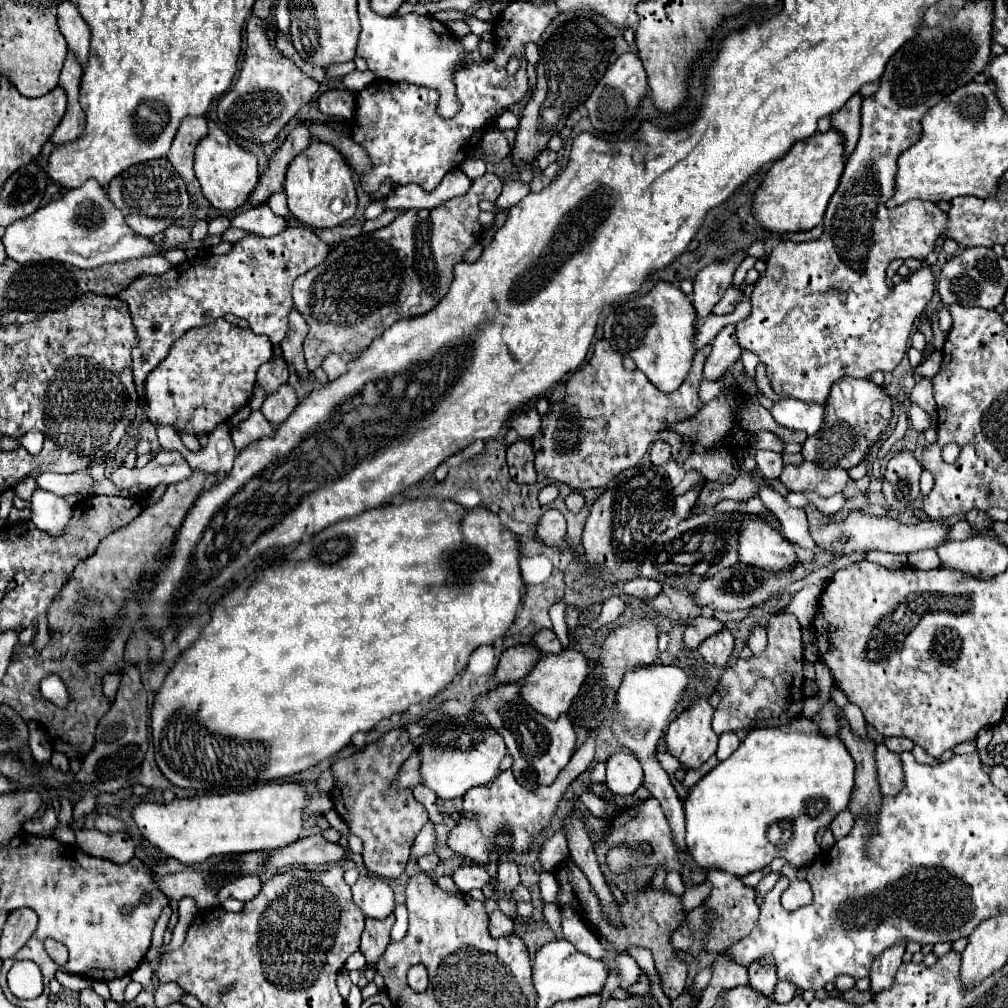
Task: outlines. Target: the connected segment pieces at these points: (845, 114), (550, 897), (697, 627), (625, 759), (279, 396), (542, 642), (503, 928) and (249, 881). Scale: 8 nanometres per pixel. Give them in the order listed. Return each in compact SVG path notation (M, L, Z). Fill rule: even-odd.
M853 95L853 99L845 103L843 111L839 111L837 115L831 115L831 127L839 131L843 137L845 157L849 157L857 145L859 131L861 131L859 119L861 119L861 97L859 95Z
M541 875L541 881L539 881L539 887L541 887L541 895L547 903L553 903L557 905L557 895L559 895L559 883L555 879L555 875Z
M695 617L687 627L685 627L685 633L683 633L683 649L685 651L695 651L703 639L711 637L713 633L721 631L723 629L723 623L719 623L717 619L713 617Z
M629 751L607 757L607 787L617 795L633 795L641 787L641 765Z
M285 383L285 385L281 385L275 393L271 393L265 399L261 411L263 411L267 421L271 421L271 423L283 423L291 415L291 411L295 409L297 403L299 401L297 401L295 389Z
M539 631L535 637L533 637L533 645L543 653L557 653L561 651L561 643L557 639L557 635L553 631Z
M499 909L489 915L489 923L491 923L491 933L495 933L495 937L513 933L513 921L507 919L507 915L503 915Z
M247 875L245 879L235 879L233 883L227 883L219 893L217 899L219 903L225 903L227 899L239 899L239 901L249 901L261 891L261 879L257 875Z

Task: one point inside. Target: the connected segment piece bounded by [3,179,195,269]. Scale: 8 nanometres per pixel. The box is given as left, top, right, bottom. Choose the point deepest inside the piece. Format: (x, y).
(84, 228)

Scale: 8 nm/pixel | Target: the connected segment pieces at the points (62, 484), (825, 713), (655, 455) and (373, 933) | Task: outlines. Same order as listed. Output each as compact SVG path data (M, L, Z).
M41 473L37 477L37 485L41 489L47 489L55 495L71 495L71 493L81 493L81 495L93 495L93 489L89 487L89 479L85 479L85 473L71 473L71 475L57 475L57 473Z
M829 699L827 703L823 703L821 711L813 717L813 723L819 727L819 731L823 731L823 735L831 735L831 737L839 735L841 731L841 719L837 717L839 711L841 709Z
M657 441L657 443L651 447L649 457L651 457L651 463L653 463L653 465L667 465L669 459L671 459L669 445L667 445L665 441Z
M389 915L387 919L365 919L365 931L361 935L361 951L369 963L369 967L372 967L376 973L374 982L377 983L377 987L381 991L385 991L384 979L379 975L376 969L376 963L383 955L385 947L389 945L389 931L395 923L395 915Z

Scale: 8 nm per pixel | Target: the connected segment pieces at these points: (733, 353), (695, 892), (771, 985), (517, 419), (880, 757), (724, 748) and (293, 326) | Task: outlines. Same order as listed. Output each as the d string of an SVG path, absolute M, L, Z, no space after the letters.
M727 325L721 329L721 333L713 339L711 353L705 361L703 379L717 381L725 375L725 371L741 357L741 345L737 343L735 325Z
M703 883L701 887L687 887L685 889L685 895L681 897L683 901L683 911L689 913L691 909L703 905L701 901L705 901L709 897L709 891L711 891L711 885L709 883Z
M757 961L749 965L749 985L765 997L771 997L777 985L777 975L773 965L767 961Z
M523 409L511 419L511 427L523 437L523 439L533 439L541 431L541 415L537 409Z
M877 745L875 763L877 763L877 781L881 787L881 793L897 795L905 783L899 755L889 751L885 745Z
M725 733L725 735L719 735L719 749L717 749L717 757L719 761L727 759L735 749L739 747L739 737L735 733Z
M293 307L289 313L289 331L287 331L285 339L281 341L281 349L283 349L283 357L295 365L295 371L299 373L299 377L309 375L309 371L305 367L305 359L303 359L303 341L307 337L307 331L309 331L309 327L307 327L305 319Z

